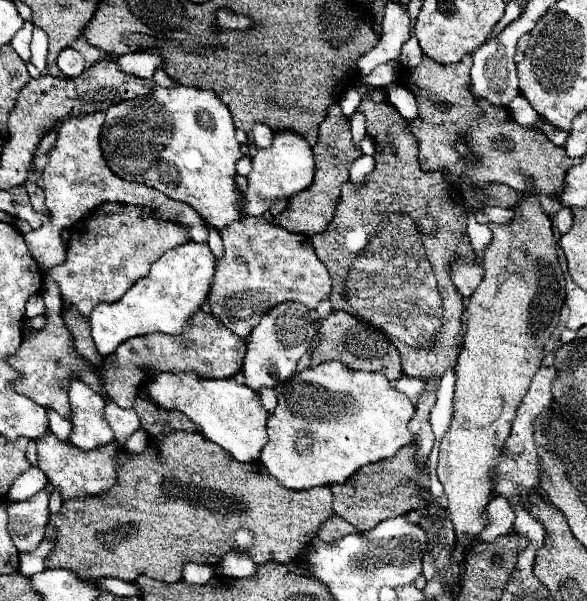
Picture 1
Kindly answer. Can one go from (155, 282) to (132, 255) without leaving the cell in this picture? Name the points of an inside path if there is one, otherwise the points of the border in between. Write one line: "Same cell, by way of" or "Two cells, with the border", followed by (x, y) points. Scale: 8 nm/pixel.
Two cells, with the border (92, 315), (93, 308), (97, 304), (113, 303), (120, 300), (137, 280), (148, 276), (151, 266), (165, 252), (168, 252), (171, 248), (181, 246)

